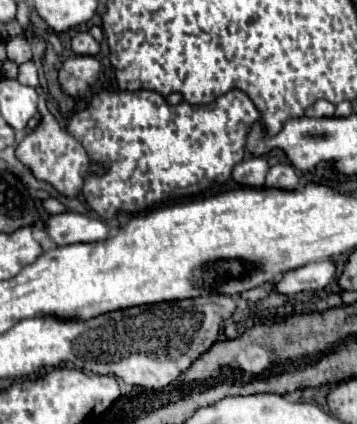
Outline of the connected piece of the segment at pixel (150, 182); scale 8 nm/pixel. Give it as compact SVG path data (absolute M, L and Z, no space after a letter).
M238 89L228 91L210 105L170 105L156 91L102 91L94 95L90 105L78 111L68 123L68 131L84 145L92 161L104 163L108 167L106 175L92 175L86 179L82 195L104 221L110 221L118 211L140 213L154 203L160 203L168 193L176 189L200 191L210 183L226 183L234 165L244 159L246 139L254 123L262 123L262 115L250 97Z

